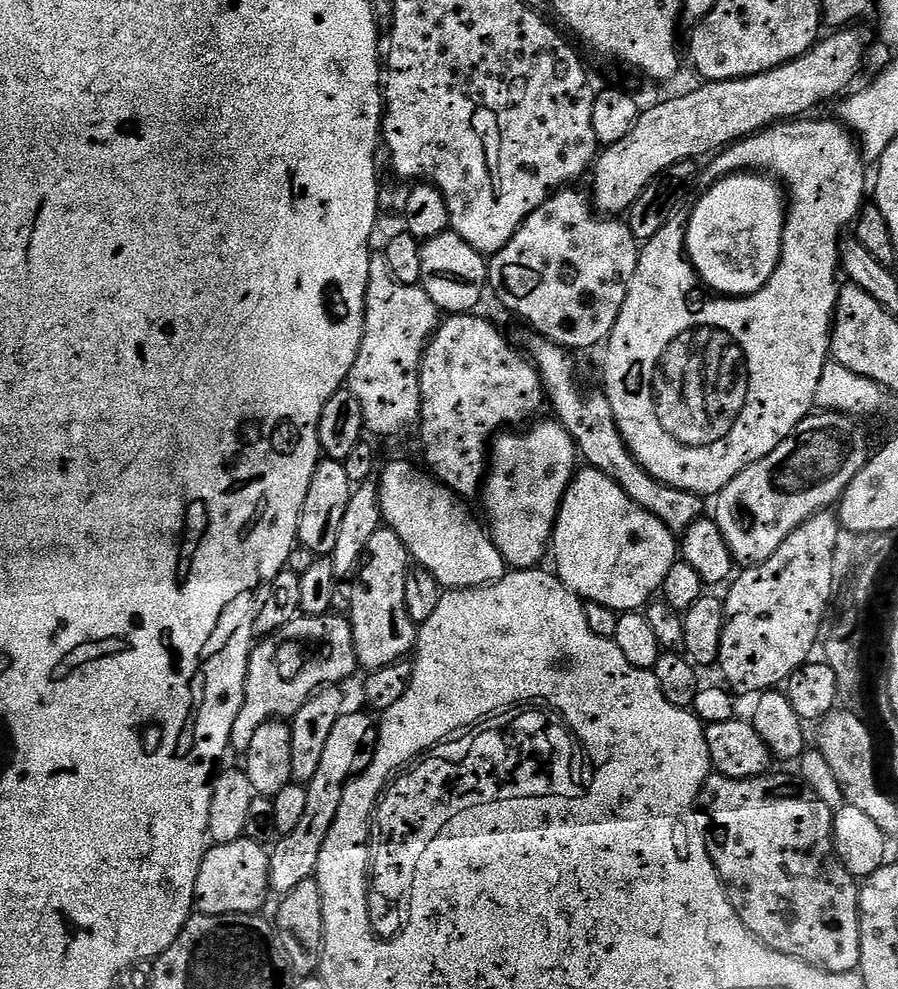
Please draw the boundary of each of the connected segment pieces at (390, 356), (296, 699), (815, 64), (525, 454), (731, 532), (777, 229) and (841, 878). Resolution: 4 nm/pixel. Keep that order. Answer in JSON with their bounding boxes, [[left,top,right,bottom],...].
[[346,255,441,436],[231,614,358,754],[590,30,864,214],[482,419,578,570],[714,411,870,566],[685,172,786,298],[698,774,862,972]]

